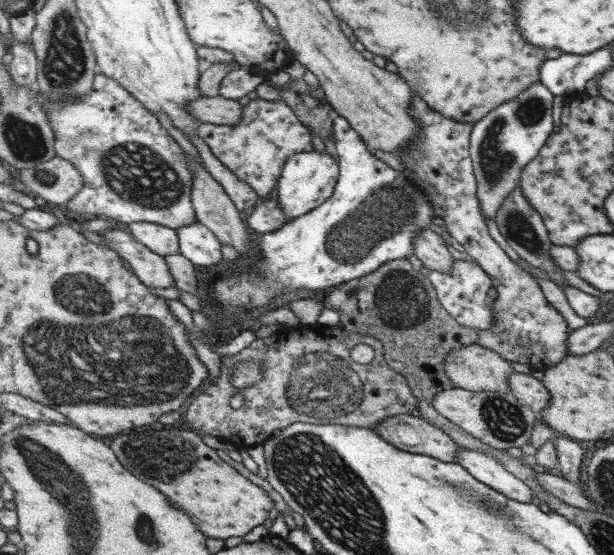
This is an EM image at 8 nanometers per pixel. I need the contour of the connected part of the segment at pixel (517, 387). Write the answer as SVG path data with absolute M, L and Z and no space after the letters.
M513 371L507 377L507 384L508 391L515 396L515 399L535 413L546 408L550 402L550 395L543 384L529 374Z

